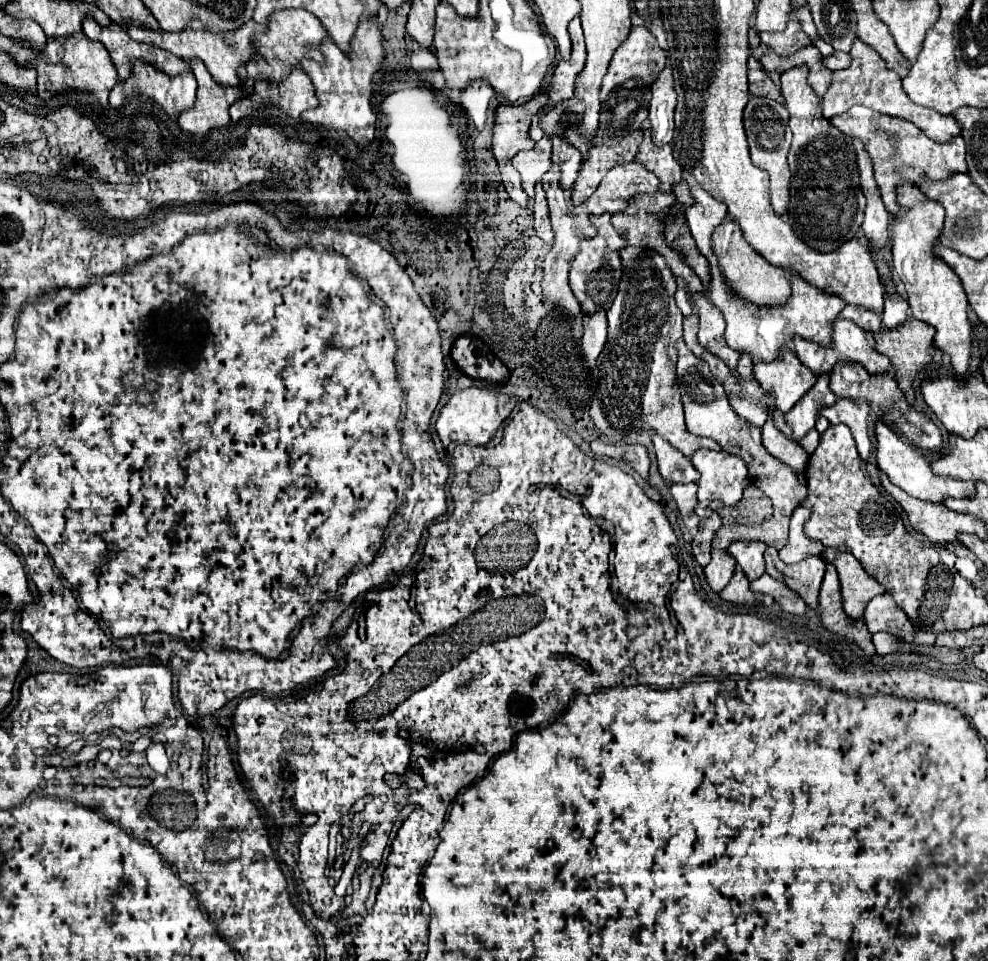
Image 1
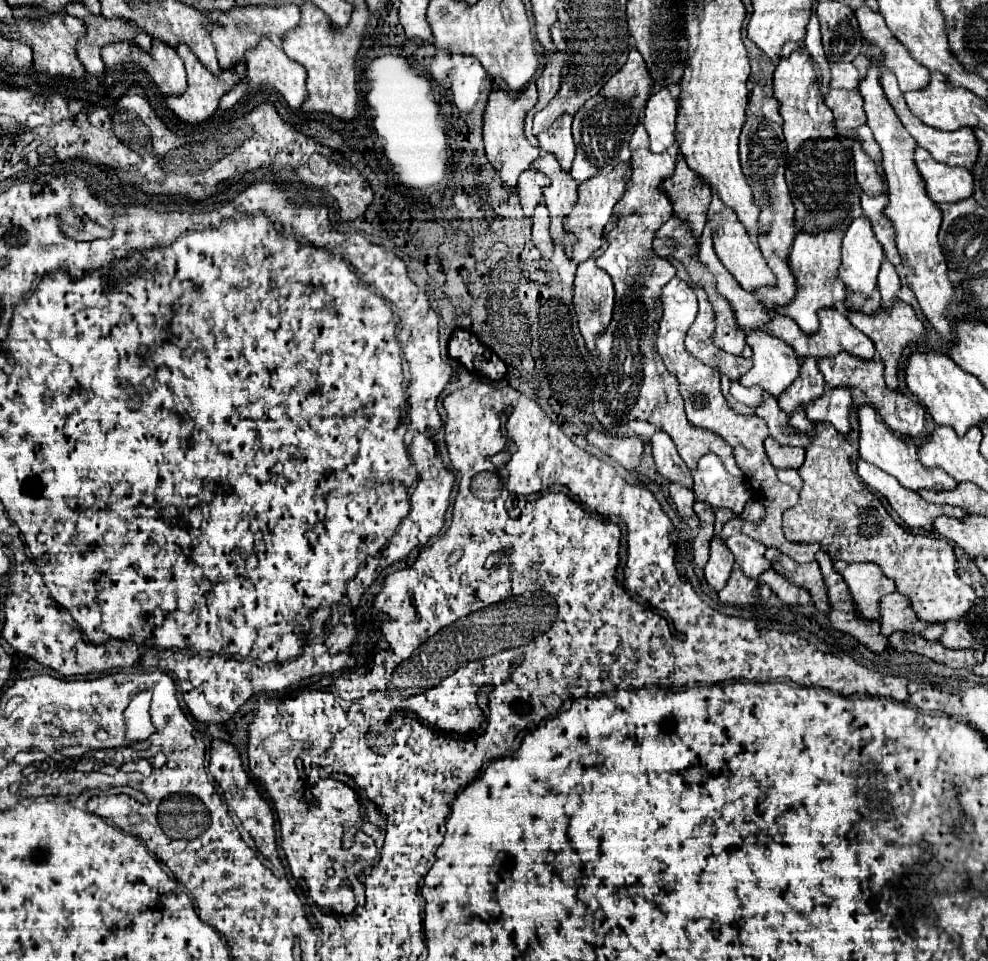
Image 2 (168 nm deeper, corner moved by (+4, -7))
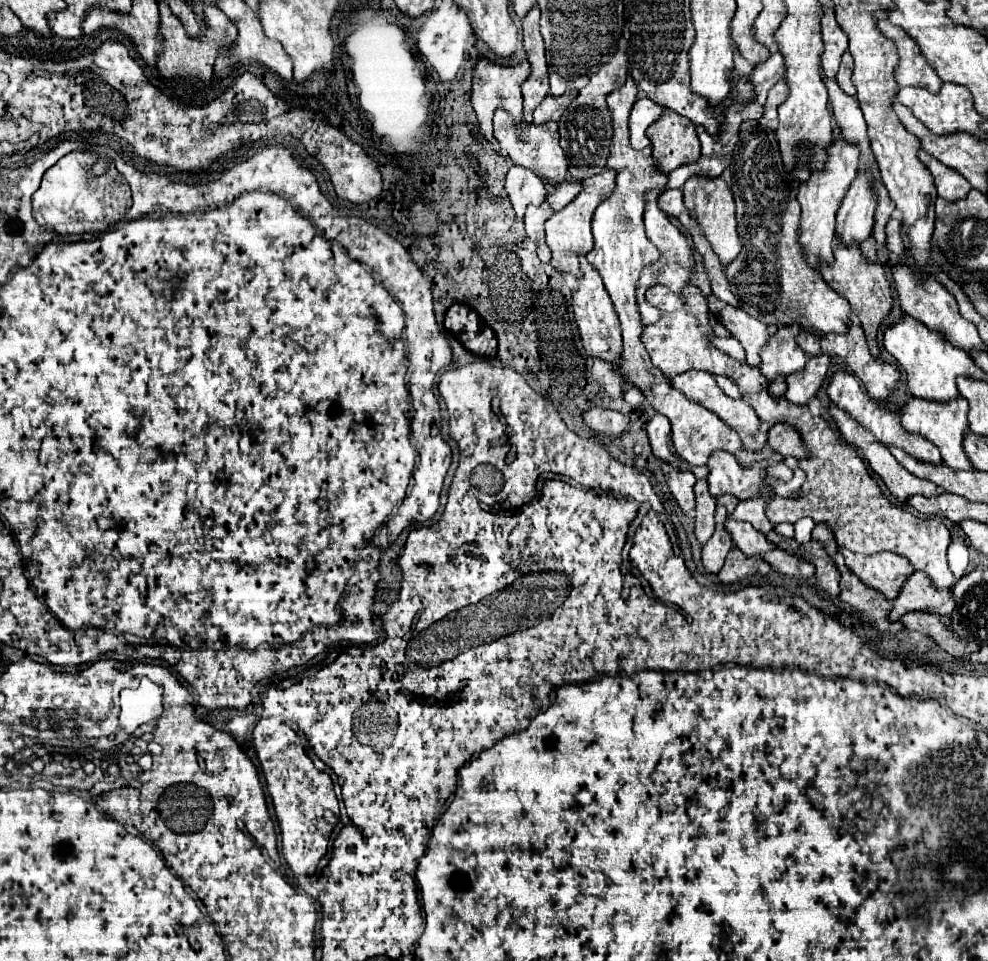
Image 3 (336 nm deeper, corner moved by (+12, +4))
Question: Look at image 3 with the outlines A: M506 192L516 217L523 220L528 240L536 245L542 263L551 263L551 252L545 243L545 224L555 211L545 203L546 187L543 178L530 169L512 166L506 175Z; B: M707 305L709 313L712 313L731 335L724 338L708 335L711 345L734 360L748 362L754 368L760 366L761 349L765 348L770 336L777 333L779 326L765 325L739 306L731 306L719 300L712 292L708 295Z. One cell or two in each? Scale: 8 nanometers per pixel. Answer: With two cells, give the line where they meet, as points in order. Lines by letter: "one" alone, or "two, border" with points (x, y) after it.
A: two, border (544, 203), (542, 202), (538, 205), (531, 204), (524, 211), (523, 219)
B: two, border (731, 337), (743, 349), (746, 361)

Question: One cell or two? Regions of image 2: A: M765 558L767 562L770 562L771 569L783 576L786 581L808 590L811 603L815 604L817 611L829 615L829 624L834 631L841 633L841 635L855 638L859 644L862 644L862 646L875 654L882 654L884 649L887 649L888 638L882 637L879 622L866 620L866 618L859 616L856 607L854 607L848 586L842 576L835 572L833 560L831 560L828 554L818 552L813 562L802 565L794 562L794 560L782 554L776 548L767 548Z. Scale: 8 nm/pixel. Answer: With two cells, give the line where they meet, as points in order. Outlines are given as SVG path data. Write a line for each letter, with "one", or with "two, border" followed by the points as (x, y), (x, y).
A: two, border (814, 559), (817, 561), (826, 589), (829, 613)

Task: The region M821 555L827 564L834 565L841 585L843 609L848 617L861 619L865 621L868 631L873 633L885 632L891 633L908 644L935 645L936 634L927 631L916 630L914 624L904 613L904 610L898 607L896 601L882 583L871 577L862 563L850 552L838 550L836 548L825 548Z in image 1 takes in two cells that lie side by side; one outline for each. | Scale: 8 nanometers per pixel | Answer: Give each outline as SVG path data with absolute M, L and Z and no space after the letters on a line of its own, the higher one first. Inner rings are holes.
M825 548L823 552L823 560L834 565L838 573L846 614L854 619L863 618L871 598L886 592L884 585L871 577L852 553L836 548Z
M889 592L871 598L864 612L863 621L871 634L891 633L908 644L935 645L937 635L916 630L908 615L898 607Z

